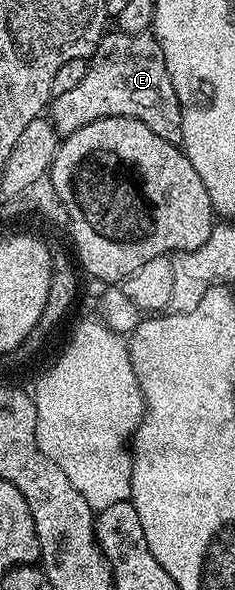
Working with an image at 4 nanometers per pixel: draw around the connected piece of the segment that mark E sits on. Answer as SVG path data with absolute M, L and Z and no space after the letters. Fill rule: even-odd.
M105 33L88 62L86 76L70 92L55 95L50 102L50 121L57 135L67 136L78 132L78 128L86 128L86 124L94 124L94 120L103 118L133 118L150 128L157 136L167 142L182 143L182 108L178 104L178 96L174 92L174 84L170 80L170 72L166 68L166 60L162 56L162 48L151 33L122 34Z

